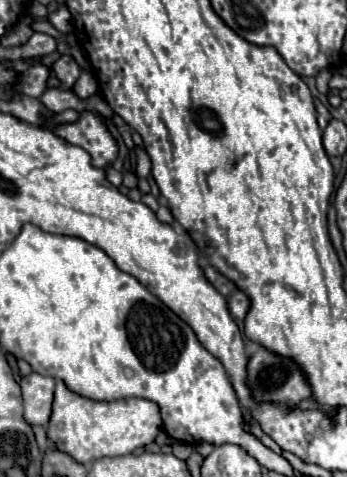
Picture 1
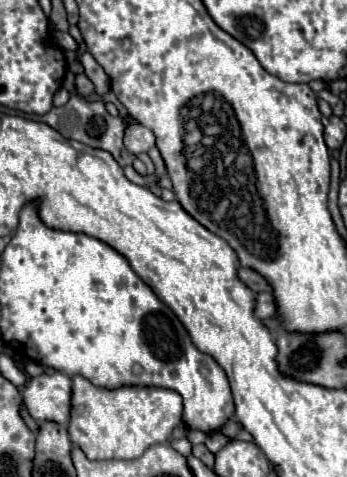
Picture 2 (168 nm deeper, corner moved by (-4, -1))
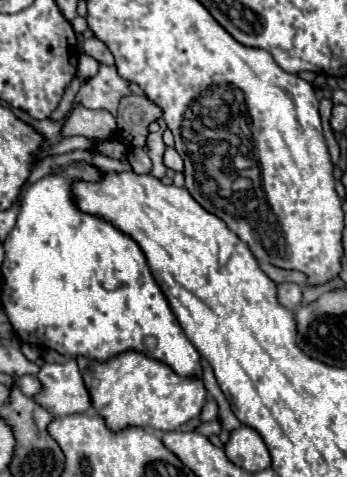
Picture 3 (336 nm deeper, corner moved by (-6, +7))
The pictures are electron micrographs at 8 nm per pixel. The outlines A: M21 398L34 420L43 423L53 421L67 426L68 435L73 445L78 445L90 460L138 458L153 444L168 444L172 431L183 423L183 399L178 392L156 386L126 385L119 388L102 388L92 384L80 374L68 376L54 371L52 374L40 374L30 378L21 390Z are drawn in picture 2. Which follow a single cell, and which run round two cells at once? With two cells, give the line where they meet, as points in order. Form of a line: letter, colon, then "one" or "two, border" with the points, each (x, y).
A: two, border (72, 377), (70, 417), (67, 426)

